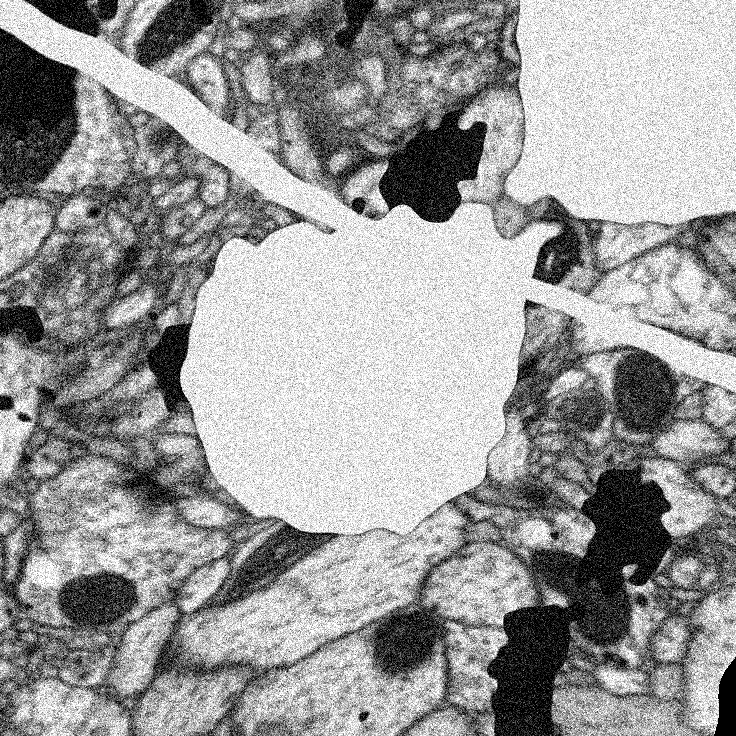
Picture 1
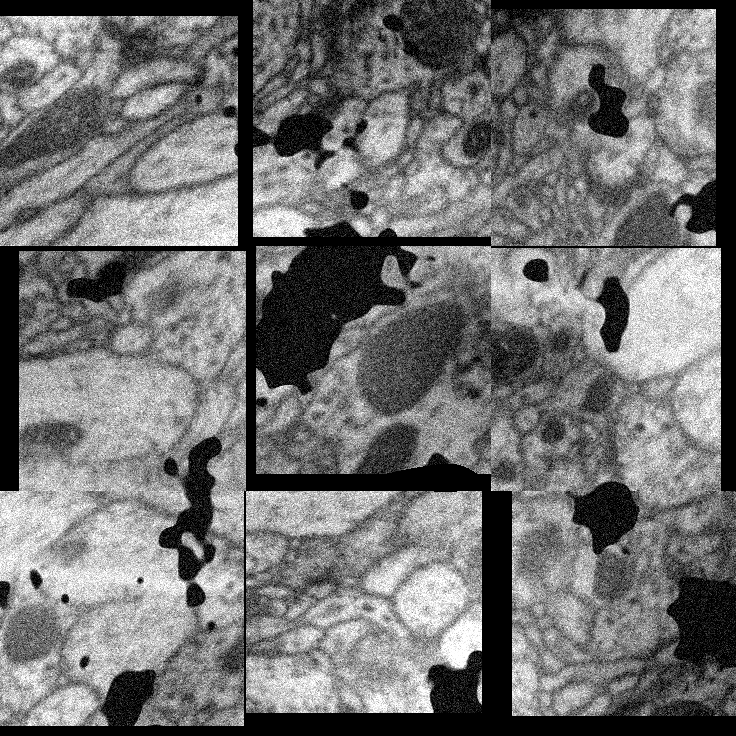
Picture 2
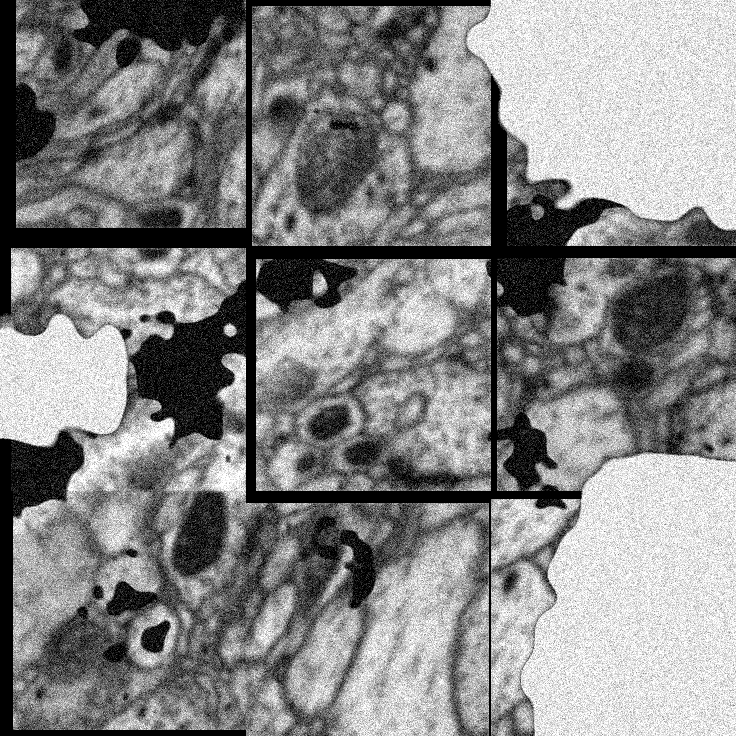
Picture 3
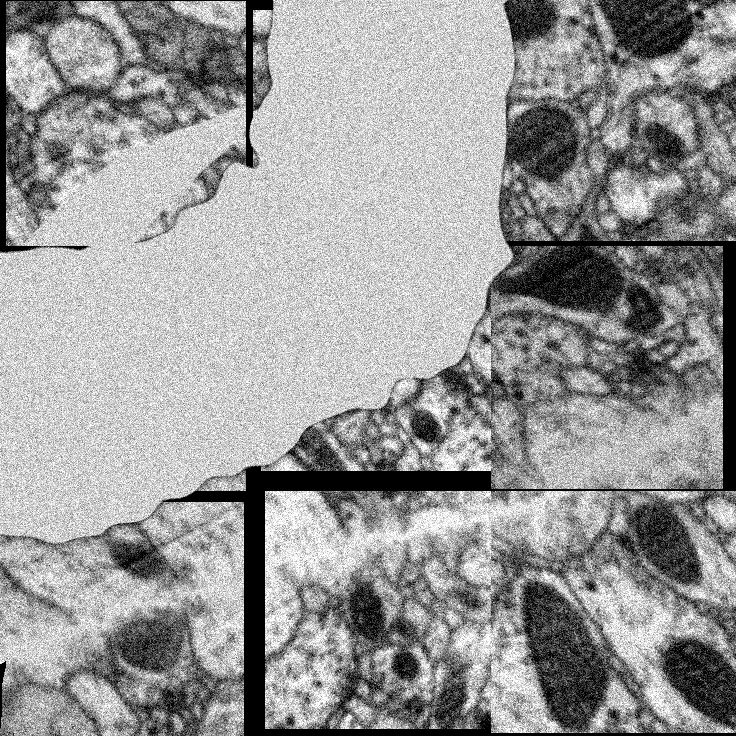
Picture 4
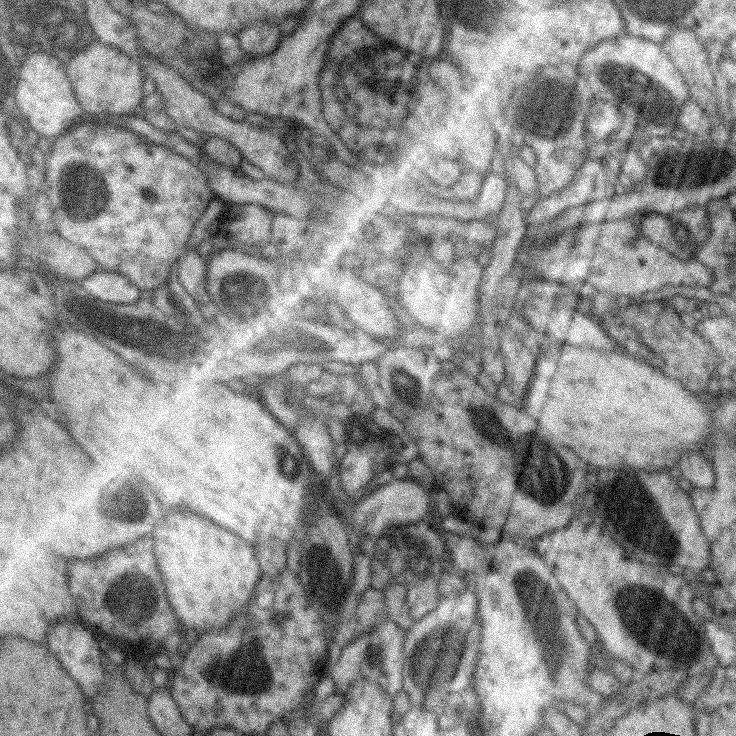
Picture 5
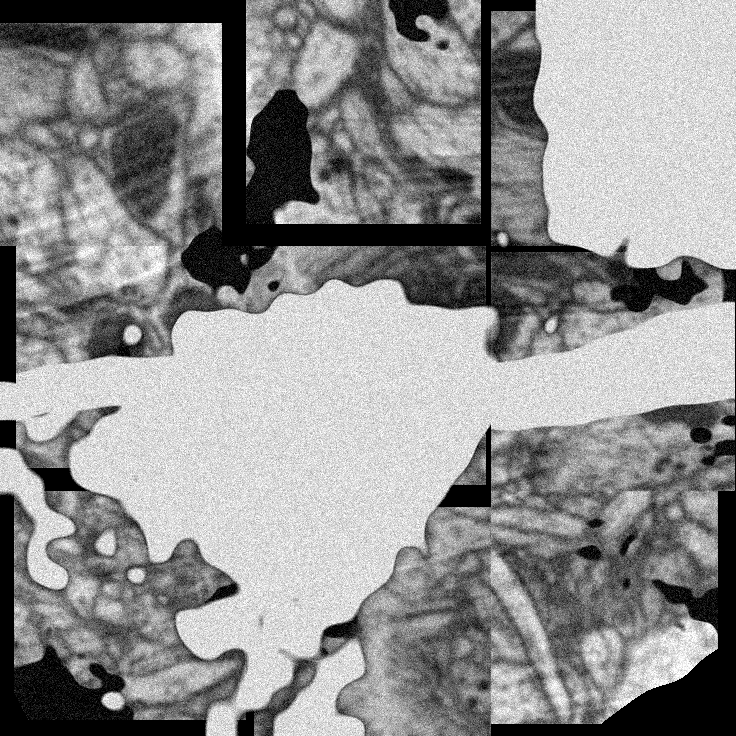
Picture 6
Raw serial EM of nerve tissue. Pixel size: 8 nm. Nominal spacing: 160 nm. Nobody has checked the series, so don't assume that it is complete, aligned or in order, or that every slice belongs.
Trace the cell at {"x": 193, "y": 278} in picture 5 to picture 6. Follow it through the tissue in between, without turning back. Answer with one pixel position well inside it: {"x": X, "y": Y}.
{"x": 546, "y": 344}

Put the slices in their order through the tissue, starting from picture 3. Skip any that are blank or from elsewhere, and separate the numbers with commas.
3, 2, 4, 5, 1, 6

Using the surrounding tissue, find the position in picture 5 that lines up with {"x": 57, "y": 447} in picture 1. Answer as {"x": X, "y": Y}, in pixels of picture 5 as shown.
{"x": 242, "y": 146}

